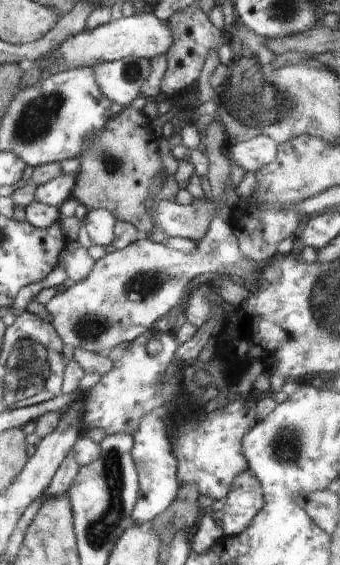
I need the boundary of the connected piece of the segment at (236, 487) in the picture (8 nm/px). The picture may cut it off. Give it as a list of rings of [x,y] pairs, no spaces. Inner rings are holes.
[[[246,469],[232,483],[223,506],[224,536],[238,536],[244,532],[261,511],[264,501],[257,478]]]

